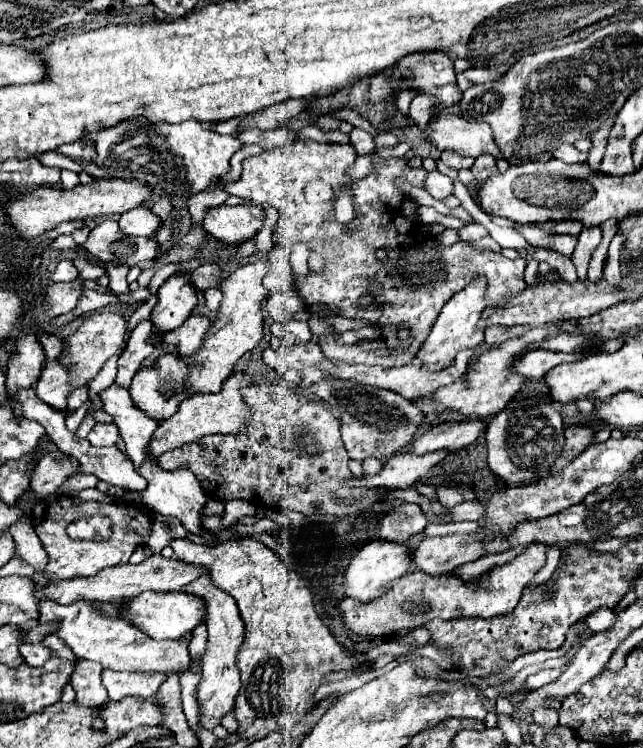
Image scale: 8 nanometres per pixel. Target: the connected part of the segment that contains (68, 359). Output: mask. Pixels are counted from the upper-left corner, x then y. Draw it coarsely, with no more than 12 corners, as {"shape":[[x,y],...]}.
{"shape":[[94,313],[60,361],[72,387],[126,349],[128,319]]}

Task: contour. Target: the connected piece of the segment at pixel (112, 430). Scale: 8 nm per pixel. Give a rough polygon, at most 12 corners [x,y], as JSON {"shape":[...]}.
{"shape":[[96,423],[88,441],[98,447],[116,445],[114,423]]}

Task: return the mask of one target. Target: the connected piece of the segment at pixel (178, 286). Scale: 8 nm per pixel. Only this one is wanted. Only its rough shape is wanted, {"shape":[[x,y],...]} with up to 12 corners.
{"shape":[[190,271],[158,289],[152,323],[160,335],[180,327],[198,305]]}

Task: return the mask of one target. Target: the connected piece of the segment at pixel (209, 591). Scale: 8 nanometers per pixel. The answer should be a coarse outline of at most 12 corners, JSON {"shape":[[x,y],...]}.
{"shape":[[208,575],[182,589],[208,603],[198,701],[204,729],[220,725],[240,689],[244,621]]}

